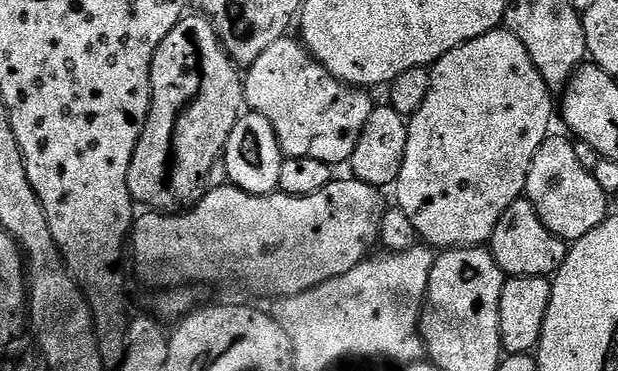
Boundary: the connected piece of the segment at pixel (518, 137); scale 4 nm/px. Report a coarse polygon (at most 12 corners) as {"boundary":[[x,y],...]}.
{"boundary":[[506,28],[430,67],[393,193],[432,248],[490,243],[551,130]]}

